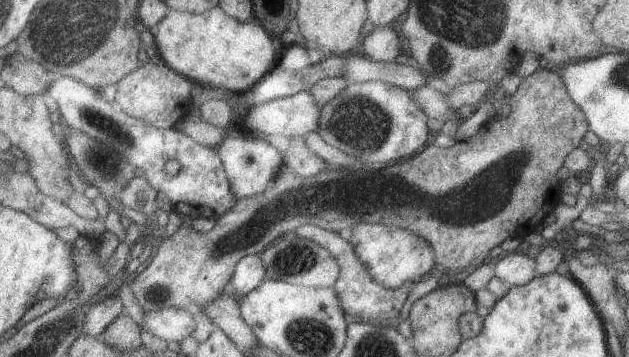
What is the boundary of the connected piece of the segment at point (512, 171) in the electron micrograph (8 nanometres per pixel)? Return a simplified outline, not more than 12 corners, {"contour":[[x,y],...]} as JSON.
{"contour":[[543,65],[511,114],[383,170],[289,168],[132,282],[197,314],[304,225],[419,232],[475,270],[562,202],[589,128]]}

